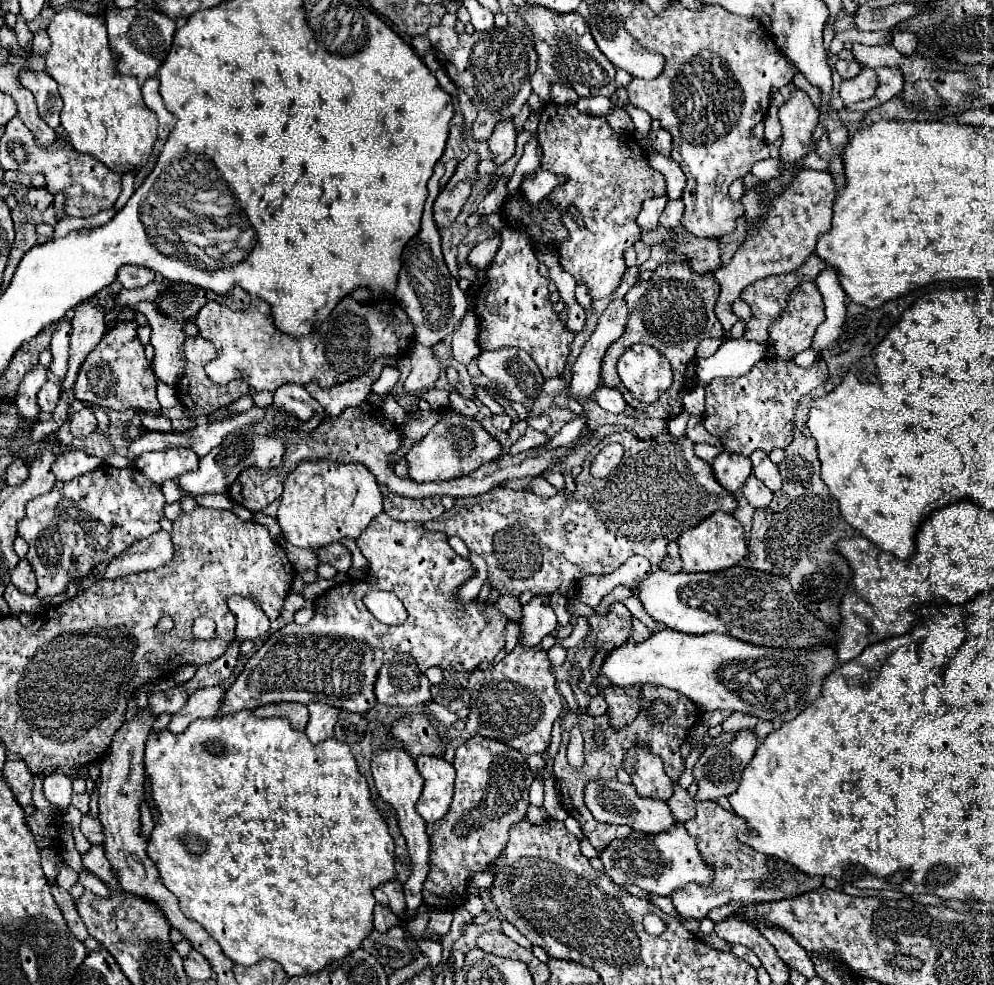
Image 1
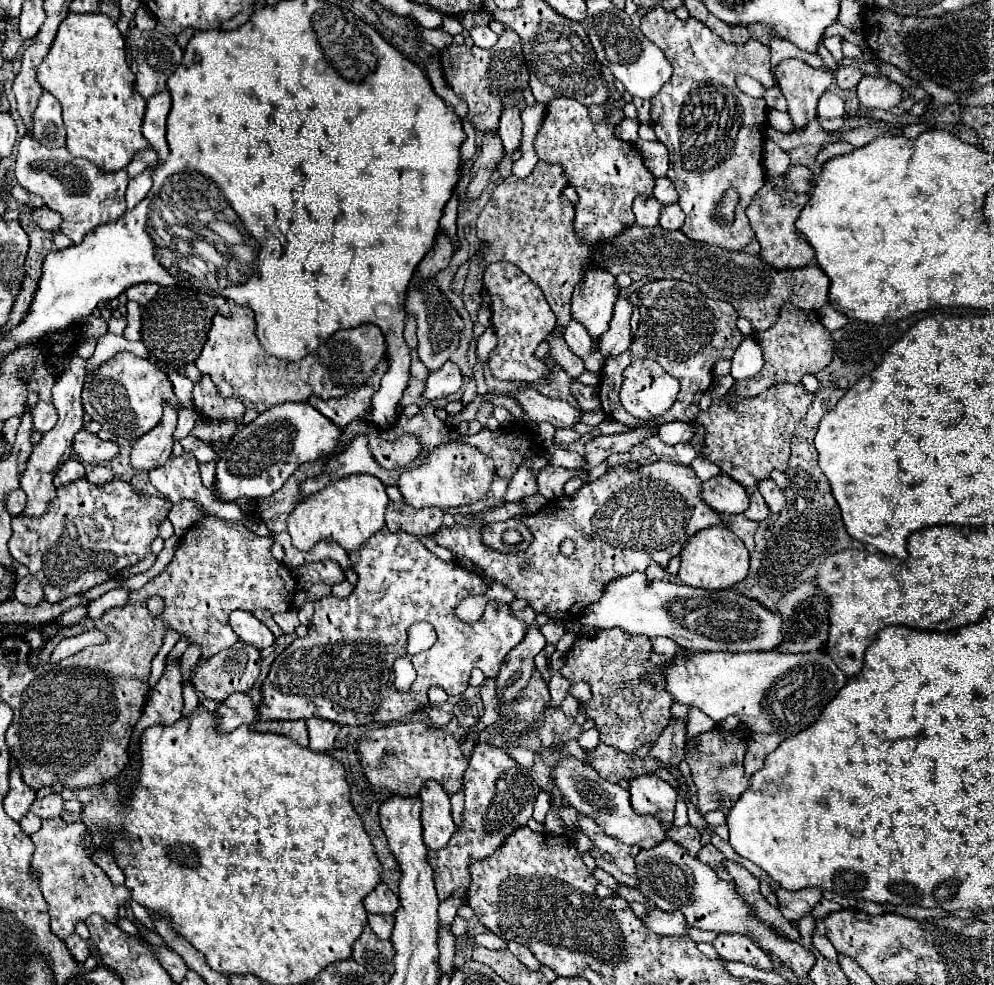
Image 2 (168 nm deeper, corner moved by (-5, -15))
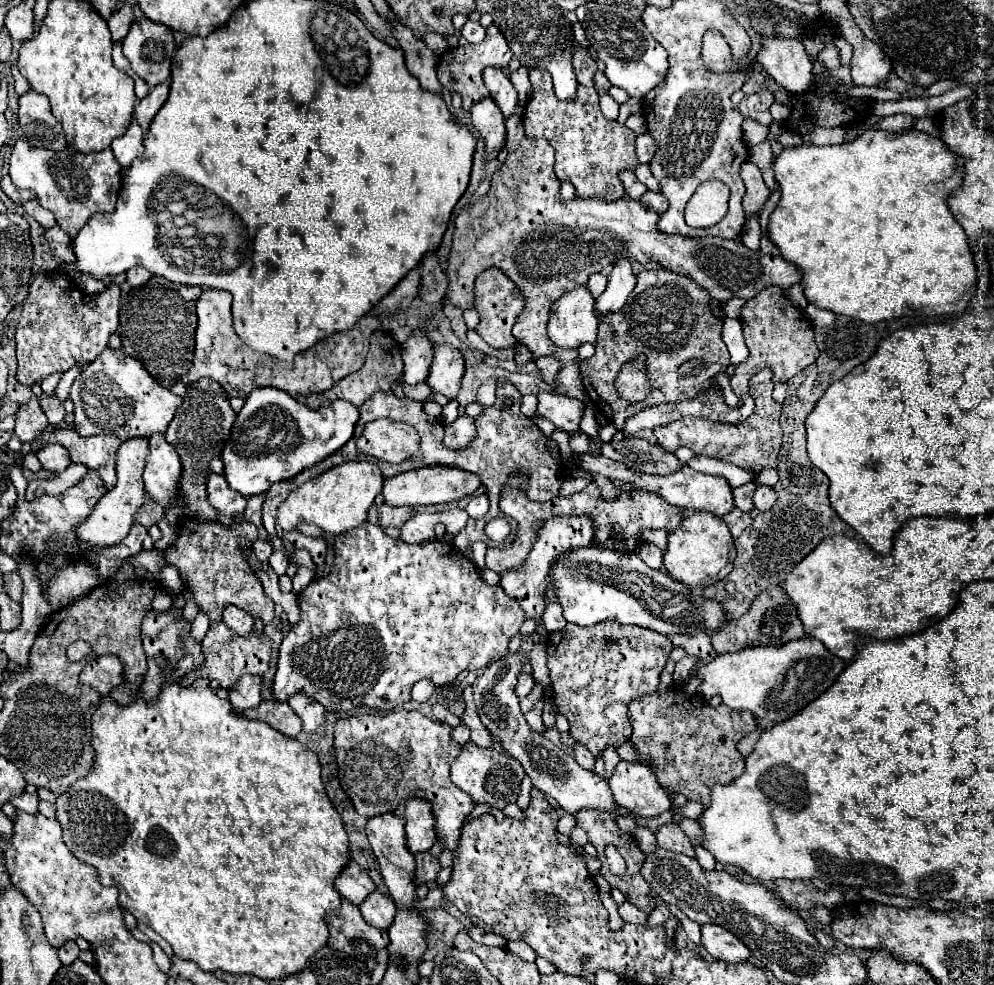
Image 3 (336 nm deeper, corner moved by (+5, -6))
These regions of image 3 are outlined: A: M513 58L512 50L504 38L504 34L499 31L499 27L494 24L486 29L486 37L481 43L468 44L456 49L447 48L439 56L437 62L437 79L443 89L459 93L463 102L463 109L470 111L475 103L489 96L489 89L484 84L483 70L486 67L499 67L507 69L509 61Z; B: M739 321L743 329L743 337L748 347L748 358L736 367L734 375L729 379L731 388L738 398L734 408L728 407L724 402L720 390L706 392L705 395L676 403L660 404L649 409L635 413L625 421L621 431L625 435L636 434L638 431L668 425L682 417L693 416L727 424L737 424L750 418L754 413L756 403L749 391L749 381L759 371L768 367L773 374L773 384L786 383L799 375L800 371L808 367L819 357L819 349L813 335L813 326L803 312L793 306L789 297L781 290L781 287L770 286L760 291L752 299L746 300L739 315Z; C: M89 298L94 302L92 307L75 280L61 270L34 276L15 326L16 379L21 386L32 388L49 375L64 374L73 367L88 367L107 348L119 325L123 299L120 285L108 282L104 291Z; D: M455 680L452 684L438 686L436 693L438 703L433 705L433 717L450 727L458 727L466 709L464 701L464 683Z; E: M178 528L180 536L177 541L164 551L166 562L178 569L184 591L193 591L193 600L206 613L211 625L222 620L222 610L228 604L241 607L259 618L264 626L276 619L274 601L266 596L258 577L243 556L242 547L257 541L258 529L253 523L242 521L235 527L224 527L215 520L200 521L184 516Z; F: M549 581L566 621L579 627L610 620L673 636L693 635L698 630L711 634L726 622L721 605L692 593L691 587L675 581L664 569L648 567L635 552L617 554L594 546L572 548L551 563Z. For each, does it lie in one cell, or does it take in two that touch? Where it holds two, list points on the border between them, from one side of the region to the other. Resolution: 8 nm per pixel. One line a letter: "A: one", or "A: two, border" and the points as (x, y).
A: one
B: one
C: one
D: two, border (437, 704), (442, 704), (451, 712), (461, 717)
E: one
F: one

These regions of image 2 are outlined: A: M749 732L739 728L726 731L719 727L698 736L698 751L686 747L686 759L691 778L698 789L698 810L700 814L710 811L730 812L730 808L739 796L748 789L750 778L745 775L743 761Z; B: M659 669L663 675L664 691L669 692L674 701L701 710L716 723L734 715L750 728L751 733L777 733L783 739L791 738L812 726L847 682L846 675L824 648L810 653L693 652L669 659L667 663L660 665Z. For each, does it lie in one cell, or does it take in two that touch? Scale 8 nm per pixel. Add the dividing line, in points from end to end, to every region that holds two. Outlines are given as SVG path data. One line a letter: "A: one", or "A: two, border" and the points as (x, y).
A: one
B: one

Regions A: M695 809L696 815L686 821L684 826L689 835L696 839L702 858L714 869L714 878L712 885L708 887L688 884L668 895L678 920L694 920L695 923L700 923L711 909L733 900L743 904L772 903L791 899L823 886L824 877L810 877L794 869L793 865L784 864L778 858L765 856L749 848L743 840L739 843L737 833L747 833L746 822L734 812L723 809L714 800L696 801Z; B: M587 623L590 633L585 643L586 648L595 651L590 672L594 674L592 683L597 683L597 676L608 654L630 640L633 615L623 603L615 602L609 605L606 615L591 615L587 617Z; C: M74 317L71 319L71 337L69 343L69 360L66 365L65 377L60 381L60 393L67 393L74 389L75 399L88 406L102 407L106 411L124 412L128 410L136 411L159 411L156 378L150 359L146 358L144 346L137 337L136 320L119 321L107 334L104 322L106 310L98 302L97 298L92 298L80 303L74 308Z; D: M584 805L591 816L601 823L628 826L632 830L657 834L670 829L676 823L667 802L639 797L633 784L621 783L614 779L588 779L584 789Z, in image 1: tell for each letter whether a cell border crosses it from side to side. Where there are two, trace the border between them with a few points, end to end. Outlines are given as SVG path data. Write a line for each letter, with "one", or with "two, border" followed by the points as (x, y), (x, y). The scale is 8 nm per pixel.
A: one
B: one
C: two, border (105, 333), (78, 368), (73, 385), (74, 388)
D: one

